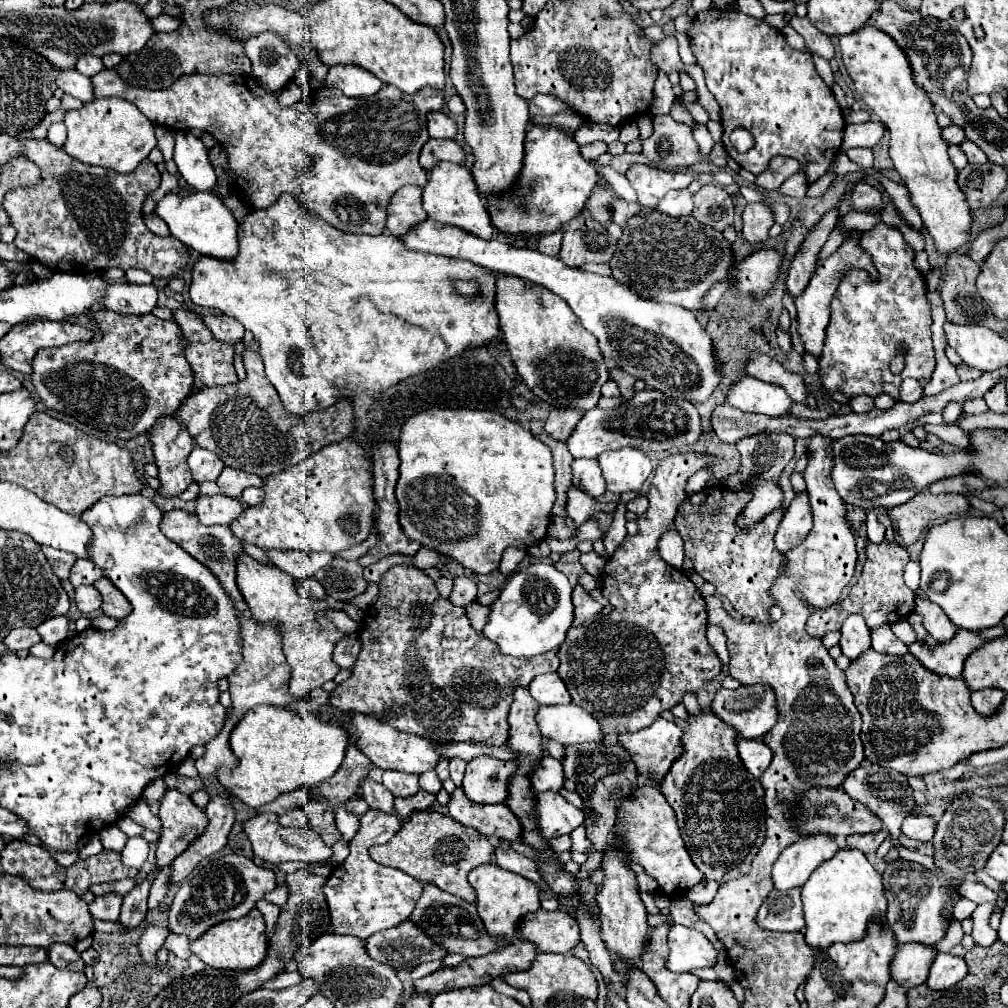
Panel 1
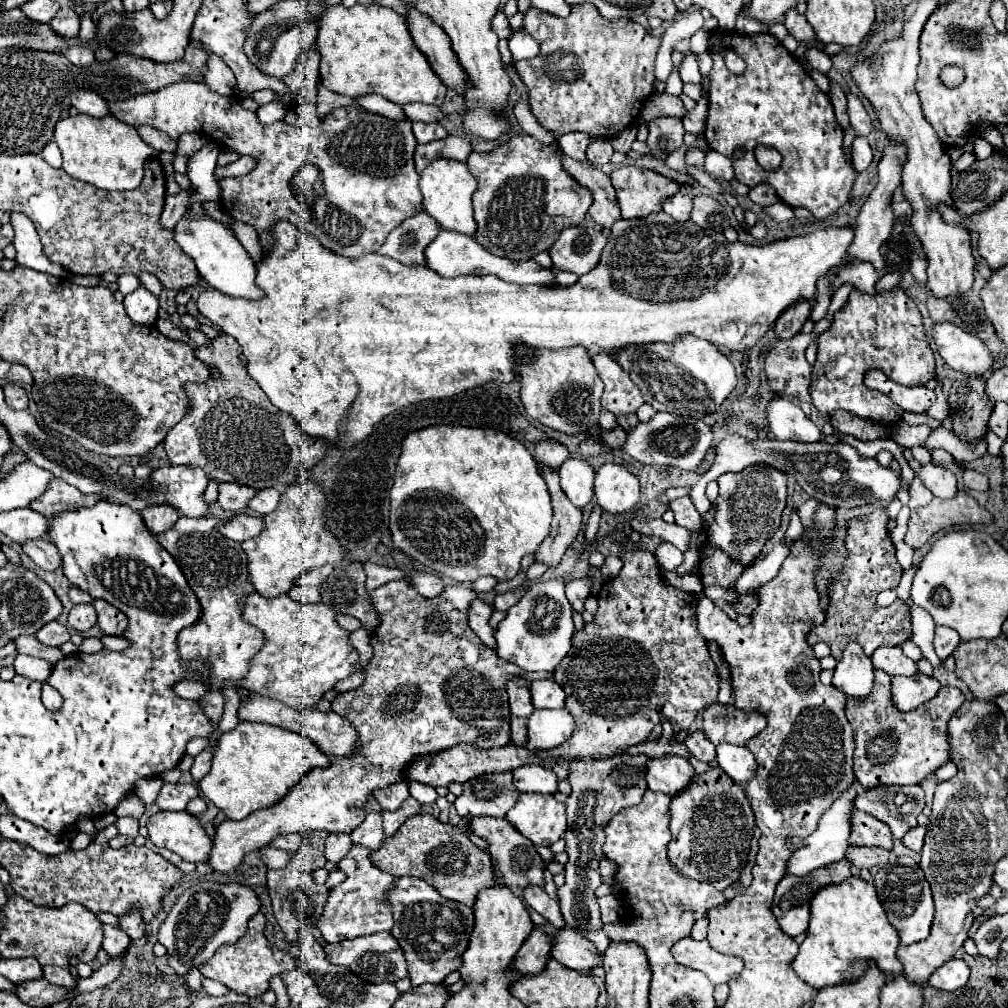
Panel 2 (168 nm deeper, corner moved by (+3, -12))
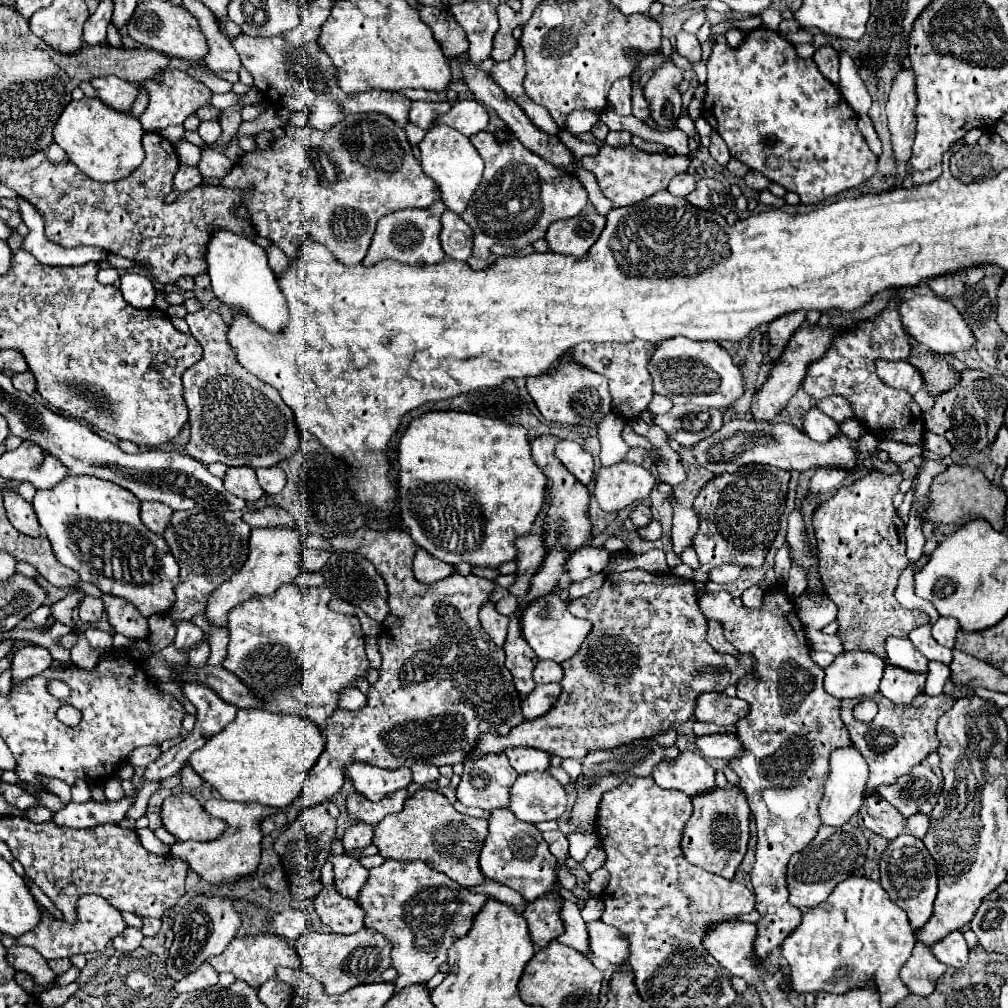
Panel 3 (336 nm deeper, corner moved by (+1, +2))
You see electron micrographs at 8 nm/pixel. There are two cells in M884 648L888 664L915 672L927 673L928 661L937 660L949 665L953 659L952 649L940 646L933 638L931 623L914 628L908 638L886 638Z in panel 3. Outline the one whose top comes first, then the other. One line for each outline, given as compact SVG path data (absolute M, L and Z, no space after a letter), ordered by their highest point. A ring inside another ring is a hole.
M927 624L914 628L908 635L911 643L928 661L937 660L943 664L950 664L952 662L952 649L940 646L935 638L932 636L932 625Z
M891 636L885 639L884 648L888 664L915 672L927 673L928 660L908 638Z

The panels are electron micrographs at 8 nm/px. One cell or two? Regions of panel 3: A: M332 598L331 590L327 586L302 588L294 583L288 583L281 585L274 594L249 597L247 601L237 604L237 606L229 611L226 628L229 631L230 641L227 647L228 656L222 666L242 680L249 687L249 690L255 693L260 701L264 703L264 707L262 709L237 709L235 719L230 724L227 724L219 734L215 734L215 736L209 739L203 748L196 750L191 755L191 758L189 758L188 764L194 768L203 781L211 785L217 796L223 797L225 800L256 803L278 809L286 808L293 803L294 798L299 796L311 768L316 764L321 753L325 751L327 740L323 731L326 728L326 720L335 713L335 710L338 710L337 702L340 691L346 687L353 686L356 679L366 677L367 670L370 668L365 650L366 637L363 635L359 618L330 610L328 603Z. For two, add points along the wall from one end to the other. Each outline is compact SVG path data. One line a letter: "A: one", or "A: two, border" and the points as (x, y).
A: two, border (263, 708), (275, 713), (298, 714), (306, 717), (322, 731)

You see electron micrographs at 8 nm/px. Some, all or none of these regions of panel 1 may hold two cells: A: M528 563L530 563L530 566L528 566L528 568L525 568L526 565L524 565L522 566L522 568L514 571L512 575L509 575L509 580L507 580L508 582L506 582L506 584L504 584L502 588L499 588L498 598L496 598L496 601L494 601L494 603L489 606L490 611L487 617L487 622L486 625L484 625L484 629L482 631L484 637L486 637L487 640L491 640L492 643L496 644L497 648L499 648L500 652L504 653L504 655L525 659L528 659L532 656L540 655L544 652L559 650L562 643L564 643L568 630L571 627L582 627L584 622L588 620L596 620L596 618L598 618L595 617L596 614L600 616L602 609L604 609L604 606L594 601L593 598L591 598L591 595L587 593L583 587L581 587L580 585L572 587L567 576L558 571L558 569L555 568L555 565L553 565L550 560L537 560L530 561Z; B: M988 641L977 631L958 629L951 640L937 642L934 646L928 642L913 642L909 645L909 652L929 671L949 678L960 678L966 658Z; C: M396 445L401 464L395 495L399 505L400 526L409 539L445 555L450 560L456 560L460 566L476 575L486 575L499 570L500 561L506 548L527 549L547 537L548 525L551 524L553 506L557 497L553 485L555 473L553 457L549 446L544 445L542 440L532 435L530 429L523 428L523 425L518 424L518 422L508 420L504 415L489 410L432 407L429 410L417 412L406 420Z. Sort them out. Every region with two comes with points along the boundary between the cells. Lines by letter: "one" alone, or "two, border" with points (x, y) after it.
A: two, border (573, 587), (570, 594), (573, 626)
B: one
C: one

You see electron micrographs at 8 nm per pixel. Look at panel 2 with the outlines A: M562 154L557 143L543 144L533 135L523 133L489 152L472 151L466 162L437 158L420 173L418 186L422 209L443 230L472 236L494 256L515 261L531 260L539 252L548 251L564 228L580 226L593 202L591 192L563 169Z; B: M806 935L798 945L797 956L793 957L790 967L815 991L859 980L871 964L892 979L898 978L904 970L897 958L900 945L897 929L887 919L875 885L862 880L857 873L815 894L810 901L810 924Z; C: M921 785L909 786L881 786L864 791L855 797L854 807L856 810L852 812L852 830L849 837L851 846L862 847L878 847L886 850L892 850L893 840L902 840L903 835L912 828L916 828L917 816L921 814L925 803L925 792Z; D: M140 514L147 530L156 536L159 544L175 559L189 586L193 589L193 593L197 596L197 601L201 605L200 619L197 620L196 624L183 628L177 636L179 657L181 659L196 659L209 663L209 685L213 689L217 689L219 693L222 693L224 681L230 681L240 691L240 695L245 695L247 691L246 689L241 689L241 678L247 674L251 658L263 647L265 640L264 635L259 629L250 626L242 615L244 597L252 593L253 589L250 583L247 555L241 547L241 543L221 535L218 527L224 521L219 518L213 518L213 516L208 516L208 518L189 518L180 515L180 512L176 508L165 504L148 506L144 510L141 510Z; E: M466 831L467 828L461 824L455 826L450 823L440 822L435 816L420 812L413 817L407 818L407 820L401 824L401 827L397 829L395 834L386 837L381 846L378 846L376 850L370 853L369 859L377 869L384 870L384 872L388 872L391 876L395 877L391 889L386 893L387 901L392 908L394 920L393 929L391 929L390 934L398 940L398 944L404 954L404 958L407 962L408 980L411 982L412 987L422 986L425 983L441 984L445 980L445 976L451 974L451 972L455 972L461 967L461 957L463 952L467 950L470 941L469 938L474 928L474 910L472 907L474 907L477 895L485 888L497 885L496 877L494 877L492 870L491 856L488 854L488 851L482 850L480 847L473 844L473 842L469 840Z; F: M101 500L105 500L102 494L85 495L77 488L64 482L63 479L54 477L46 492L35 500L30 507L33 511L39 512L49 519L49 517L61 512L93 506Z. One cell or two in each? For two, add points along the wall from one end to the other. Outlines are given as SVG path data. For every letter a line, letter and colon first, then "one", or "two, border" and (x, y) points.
A: two, border (466, 162), (468, 170), (477, 182), (471, 196), (473, 218), (476, 223), (472, 236)
B: one
C: two, border (856, 809), (865, 811), (880, 819), (890, 829), (894, 838)
D: two, border (180, 515), (171, 527), (156, 537)
E: two, border (395, 877), (400, 875), (421, 877), (446, 898), (465, 903), (471, 907)
F: one

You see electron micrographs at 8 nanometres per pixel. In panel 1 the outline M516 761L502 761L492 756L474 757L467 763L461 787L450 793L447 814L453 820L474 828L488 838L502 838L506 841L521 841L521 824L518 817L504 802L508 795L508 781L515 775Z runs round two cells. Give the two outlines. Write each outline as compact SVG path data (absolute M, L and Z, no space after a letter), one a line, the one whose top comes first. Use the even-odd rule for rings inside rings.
M488 755L474 757L467 763L461 788L476 804L504 802L508 781L516 769L516 761L502 761Z
M456 787L450 793L447 814L453 820L474 828L488 838L521 841L521 824L506 804L476 804L468 799L464 789Z

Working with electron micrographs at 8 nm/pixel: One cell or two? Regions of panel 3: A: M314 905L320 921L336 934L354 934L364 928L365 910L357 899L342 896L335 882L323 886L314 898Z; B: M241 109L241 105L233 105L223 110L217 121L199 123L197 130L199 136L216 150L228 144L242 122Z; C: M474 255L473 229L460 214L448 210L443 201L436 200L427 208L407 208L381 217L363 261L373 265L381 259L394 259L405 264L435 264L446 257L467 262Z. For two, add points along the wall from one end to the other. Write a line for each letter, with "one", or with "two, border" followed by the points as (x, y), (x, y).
A: one
B: two, border (218, 120), (221, 132), (218, 139), (212, 145)
C: two, border (447, 209), (441, 214), (441, 228), (438, 236), (440, 247), (446, 256)

